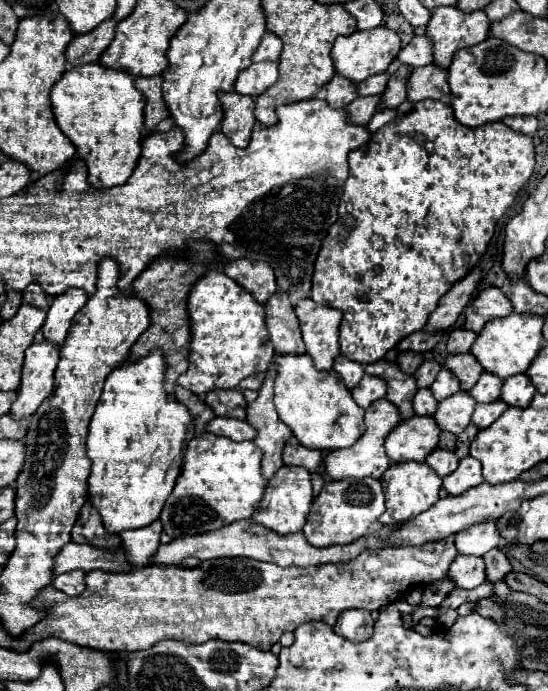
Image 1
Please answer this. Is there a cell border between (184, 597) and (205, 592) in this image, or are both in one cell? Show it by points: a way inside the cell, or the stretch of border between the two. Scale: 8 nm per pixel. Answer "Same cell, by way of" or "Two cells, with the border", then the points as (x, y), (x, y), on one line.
Same cell, by way of (194, 594)

